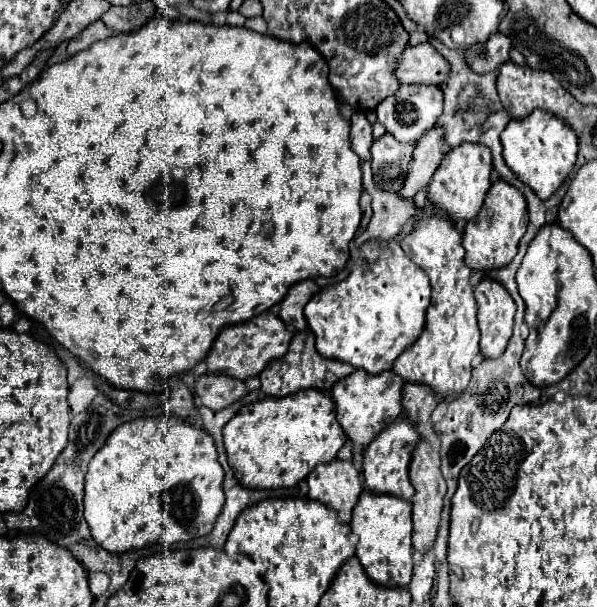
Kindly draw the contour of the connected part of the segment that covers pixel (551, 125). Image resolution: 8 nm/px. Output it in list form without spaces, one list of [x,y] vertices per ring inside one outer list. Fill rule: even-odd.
[[[533,110],[523,120],[511,120],[501,134],[501,144],[507,166],[527,186],[531,186],[541,200],[547,200],[565,182],[579,152],[579,138],[575,130],[545,110]]]

